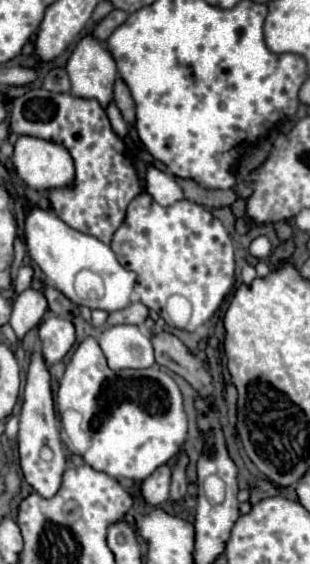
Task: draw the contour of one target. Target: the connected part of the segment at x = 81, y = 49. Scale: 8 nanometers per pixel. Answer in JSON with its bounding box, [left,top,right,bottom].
[65,32,117,106]

